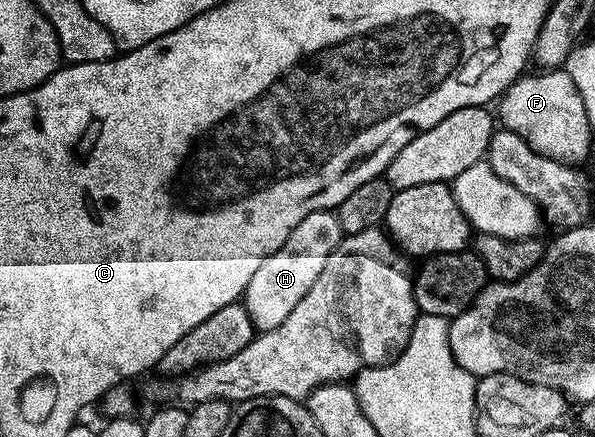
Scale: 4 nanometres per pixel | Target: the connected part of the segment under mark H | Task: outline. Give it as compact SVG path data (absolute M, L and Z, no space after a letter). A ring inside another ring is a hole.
M315 211L292 230L288 240L273 255L258 265L242 296L248 319L257 332L278 329L278 325L290 317L294 305L298 305L298 301L310 291L310 285L318 279L326 257L340 244L341 238L342 232L335 214L332 211Z

